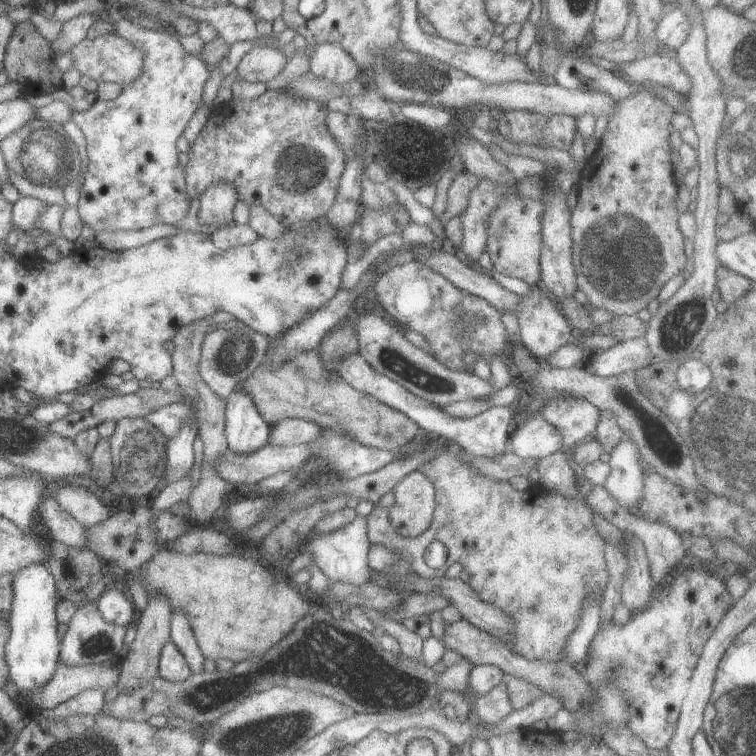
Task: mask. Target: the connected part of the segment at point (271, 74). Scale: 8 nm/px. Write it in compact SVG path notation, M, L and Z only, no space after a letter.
M254 46L240 59L236 78L266 83L281 73L287 61L288 56L279 48Z

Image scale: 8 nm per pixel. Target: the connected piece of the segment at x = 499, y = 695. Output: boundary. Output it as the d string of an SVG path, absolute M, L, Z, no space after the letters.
M503 681L498 686L491 688L486 694L476 697L475 714L481 723L493 725L512 712L513 707L508 700L505 686Z

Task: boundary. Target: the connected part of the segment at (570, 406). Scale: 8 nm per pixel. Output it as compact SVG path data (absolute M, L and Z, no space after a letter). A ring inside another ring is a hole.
M560 396L548 400L540 415L553 426L554 430L557 430L560 437L558 451L565 452L594 433L598 424L598 412L599 410L581 397Z

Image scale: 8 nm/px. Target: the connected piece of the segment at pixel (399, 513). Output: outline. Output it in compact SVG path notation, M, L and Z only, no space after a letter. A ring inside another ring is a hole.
M418 471L407 474L391 491L394 504L387 508L392 531L415 537L430 524L435 498L431 482Z

